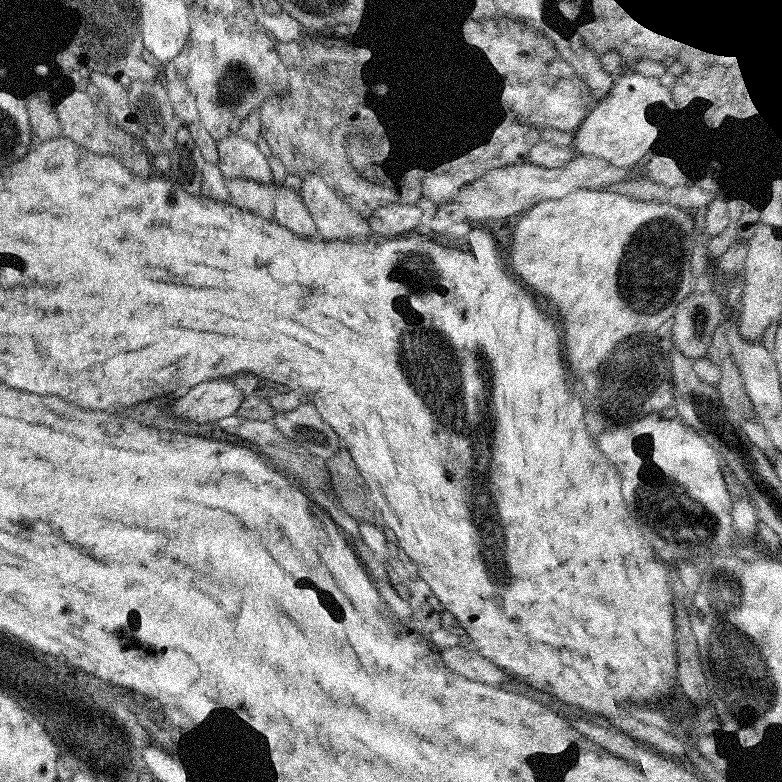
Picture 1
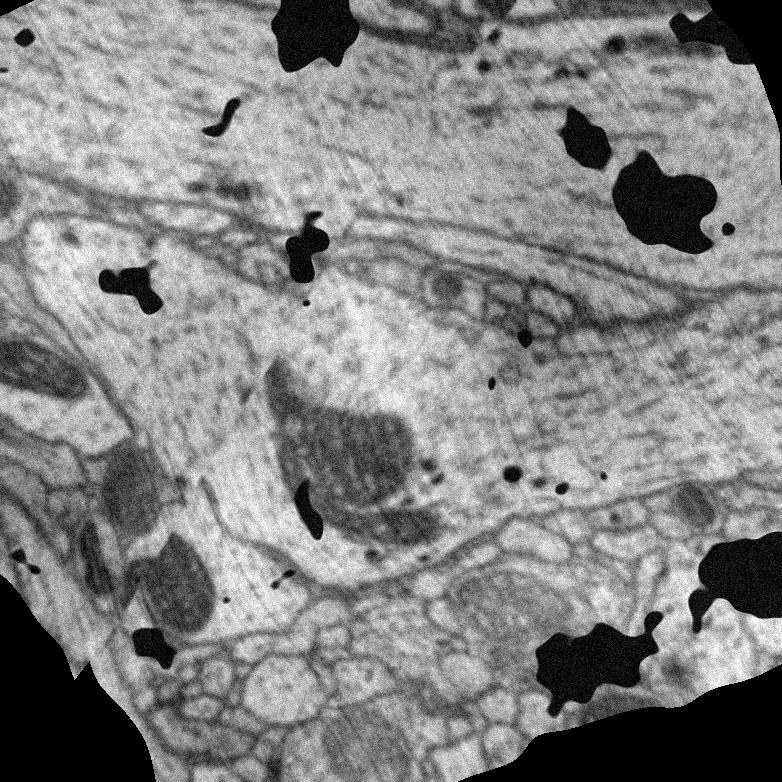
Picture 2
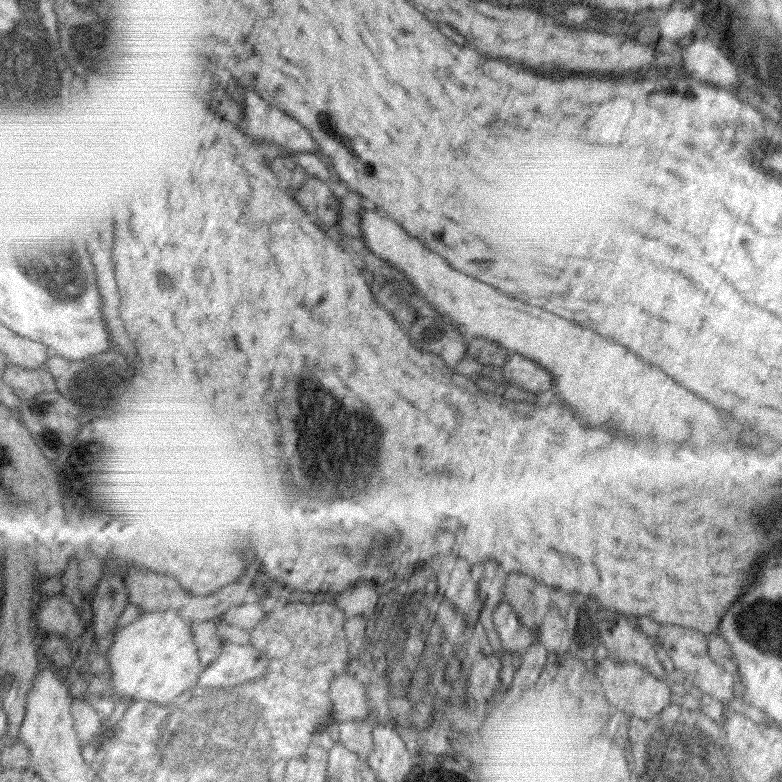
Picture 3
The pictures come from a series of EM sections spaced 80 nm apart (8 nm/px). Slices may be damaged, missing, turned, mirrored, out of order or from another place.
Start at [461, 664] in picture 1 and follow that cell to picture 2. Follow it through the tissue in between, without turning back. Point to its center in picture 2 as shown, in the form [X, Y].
[201, 220]

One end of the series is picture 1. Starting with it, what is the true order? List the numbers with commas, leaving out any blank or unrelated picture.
1, 2, 3

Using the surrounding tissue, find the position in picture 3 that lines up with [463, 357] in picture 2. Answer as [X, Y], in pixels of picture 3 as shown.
[436, 393]

